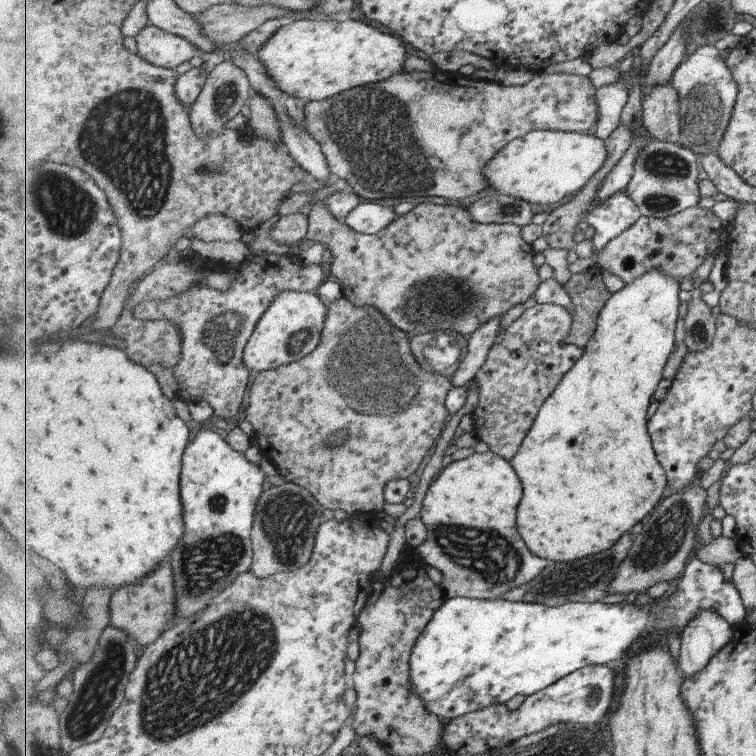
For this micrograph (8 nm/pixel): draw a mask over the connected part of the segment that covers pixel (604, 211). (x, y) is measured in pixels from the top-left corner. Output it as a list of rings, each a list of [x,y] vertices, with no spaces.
[[[617,192],[615,196],[607,198],[605,202],[597,202],[589,212],[586,222],[592,226],[595,257],[603,252],[614,238],[629,230],[642,217],[641,209],[627,192]]]

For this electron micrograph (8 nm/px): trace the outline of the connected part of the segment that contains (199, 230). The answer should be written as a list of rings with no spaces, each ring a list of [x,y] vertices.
[[[221,215],[209,216],[209,218],[203,218],[192,232],[195,238],[205,243],[216,240],[231,242],[243,238],[243,232],[239,227],[234,218]]]

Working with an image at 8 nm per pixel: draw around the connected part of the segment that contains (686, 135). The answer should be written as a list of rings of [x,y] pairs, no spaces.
[[[715,46],[699,48],[673,73],[671,86],[679,90],[679,143],[696,155],[716,152],[738,103],[739,83],[727,64],[726,53]]]

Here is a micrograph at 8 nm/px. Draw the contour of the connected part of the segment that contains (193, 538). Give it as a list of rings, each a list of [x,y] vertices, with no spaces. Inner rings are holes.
[[[201,430],[192,438],[186,448],[181,476],[182,501],[185,505],[186,532],[177,544],[175,554],[169,556],[174,568],[175,594],[177,594],[177,618],[185,620],[197,616],[213,604],[213,600],[231,586],[239,576],[252,570],[254,564],[254,544],[251,533],[254,531],[258,514],[259,499],[262,498],[265,473],[253,464],[247,456],[239,454],[229,446],[222,431]]]

